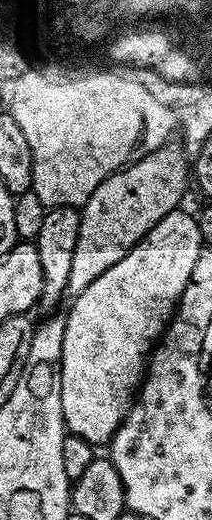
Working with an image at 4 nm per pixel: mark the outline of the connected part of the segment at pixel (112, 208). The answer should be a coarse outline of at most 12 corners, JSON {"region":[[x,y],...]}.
{"region":[[167,143],[110,174],[80,214],[68,293],[86,291],[190,185]]}

